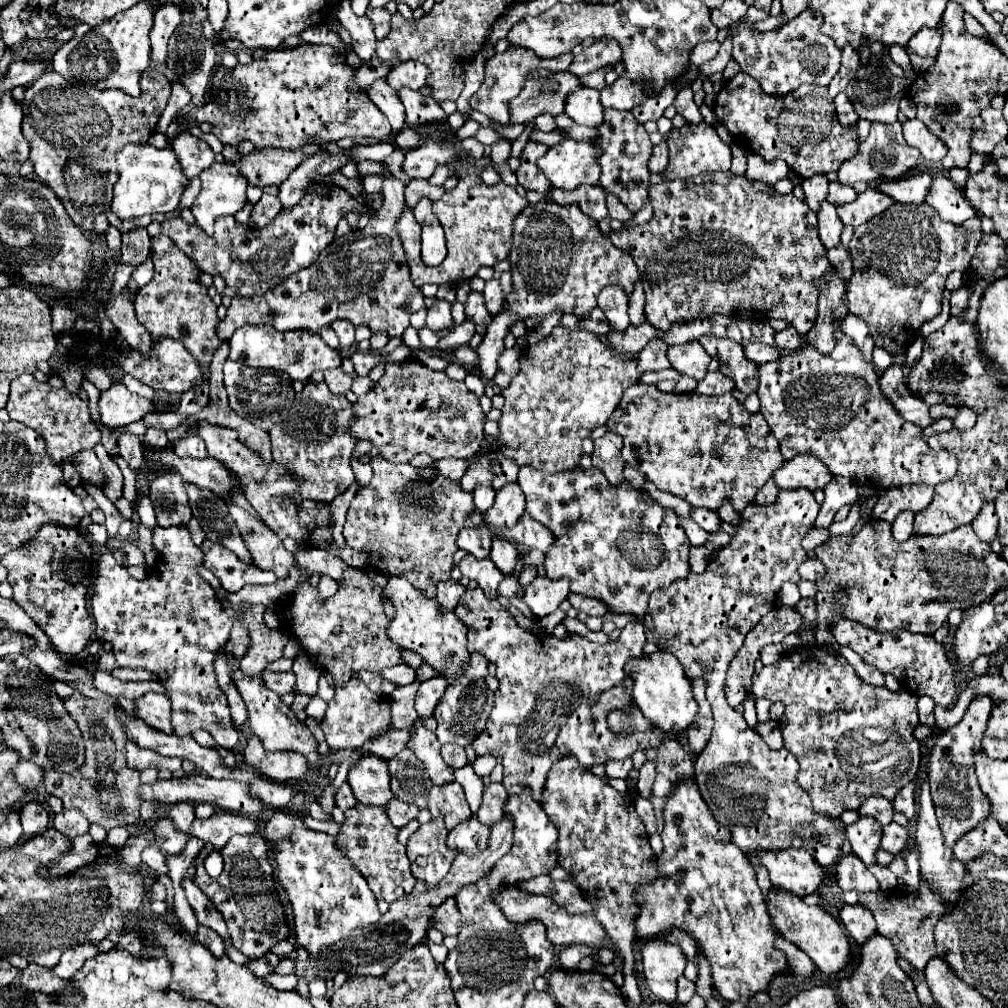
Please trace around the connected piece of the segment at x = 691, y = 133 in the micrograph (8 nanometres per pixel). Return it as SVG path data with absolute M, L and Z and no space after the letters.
M686 123L680 129L672 129L666 143L670 147L670 163L664 171L664 179L688 179L700 173L730 169L730 147L716 135L716 129L708 123Z

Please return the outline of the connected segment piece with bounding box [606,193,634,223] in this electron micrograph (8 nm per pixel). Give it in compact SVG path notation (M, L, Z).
M608 193L606 203L608 203L608 215L610 215L612 219L618 219L618 221L622 221L622 223L628 223L628 221L634 219L634 215L624 207L624 203L620 203L620 201L618 201L616 197L612 197L610 193Z

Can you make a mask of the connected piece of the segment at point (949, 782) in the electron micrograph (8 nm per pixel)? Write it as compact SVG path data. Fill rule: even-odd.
M978 697L972 701L962 721L936 737L930 747L928 757L928 779L932 787L932 799L936 805L936 815L940 821L944 845L952 849L960 837L964 837L972 827L978 827L982 819L990 815L990 803L986 795L978 787L978 779L974 773L974 751L980 751L980 739L986 729L988 717L992 711L992 701L988 697Z

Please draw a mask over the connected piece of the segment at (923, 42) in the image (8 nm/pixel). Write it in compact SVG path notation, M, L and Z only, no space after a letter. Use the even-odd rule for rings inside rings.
M940 25L936 29L924 27L906 45L908 53L920 55L920 57L936 57L938 49L940 49Z

